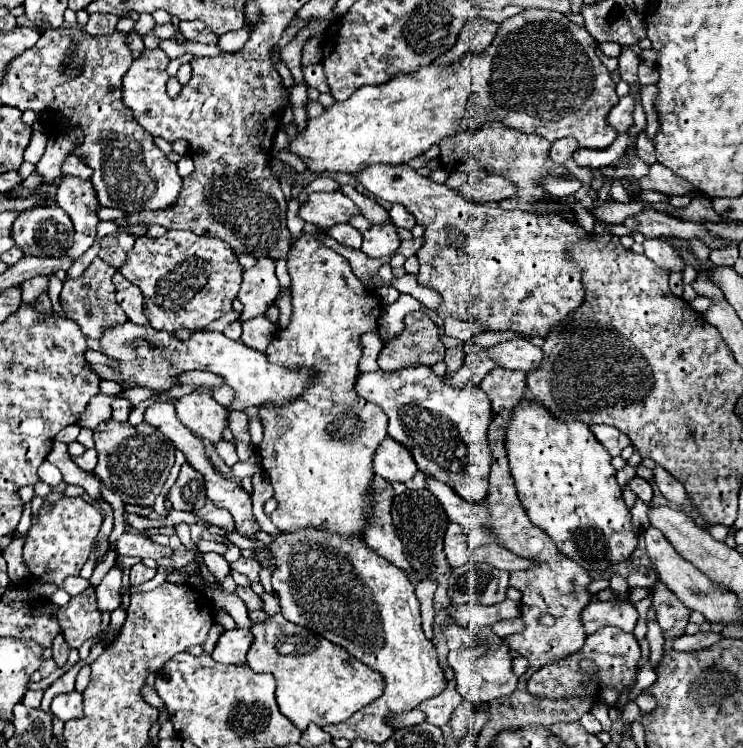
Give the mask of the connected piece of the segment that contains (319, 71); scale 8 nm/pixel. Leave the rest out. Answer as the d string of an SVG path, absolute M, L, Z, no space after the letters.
M322 63L306 65L302 71L304 71L304 81L308 83L308 87L318 89L320 93L328 93L330 91L330 87L326 83L326 75L324 75L324 65Z

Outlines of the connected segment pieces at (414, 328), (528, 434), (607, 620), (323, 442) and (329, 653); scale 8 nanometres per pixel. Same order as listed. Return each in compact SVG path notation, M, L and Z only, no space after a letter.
M408 313L404 317L404 331L390 339L380 355L382 371L396 371L408 365L434 365L444 359L446 347L440 341L440 327L426 313Z
M524 399L514 407L506 427L506 453L518 497L528 517L556 547L588 571L610 569L638 545L630 511L616 483L610 453L598 443L586 423L556 419L546 407Z
M592 599L582 611L584 631L590 635L604 625L620 627L626 633L632 633L638 621L638 611L628 601L598 601Z
M306 231L300 233L298 241L290 249L288 273L292 277L292 319L284 331L274 335L266 355L284 367L312 367L320 373L320 377L304 391L302 397L294 399L292 403L260 407L264 441L256 449L274 487L274 499L278 501L278 507L270 519L284 533L314 527L332 535L362 537L364 527L368 527L372 521L372 501L368 499L374 479L372 455L388 435L388 417L378 405L362 399L354 391L354 381L358 375L358 359L362 355L360 335L378 327L376 321L382 313L382 303L376 293L368 291L352 273L346 257L320 243Z
M276 613L268 621L252 625L252 645L248 651L248 665L258 673L272 673L278 681L276 701L282 711L300 731L310 723L318 727L346 721L360 707L372 703L382 695L382 677L356 661L344 647L326 641L314 631L294 625Z

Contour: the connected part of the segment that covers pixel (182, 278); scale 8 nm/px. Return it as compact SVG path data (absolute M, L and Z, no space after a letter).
M166 231L162 237L140 237L128 253L126 265L120 273L138 285L144 293L144 315L150 325L158 331L178 331L178 329L204 329L214 319L220 319L224 313L232 311L232 301L242 283L244 269L238 263L238 257L222 239L198 237L192 231Z

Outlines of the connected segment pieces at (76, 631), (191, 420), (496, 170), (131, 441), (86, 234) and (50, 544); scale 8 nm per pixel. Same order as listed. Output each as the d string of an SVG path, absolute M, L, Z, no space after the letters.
M88 587L62 605L58 609L58 623L70 647L80 647L86 639L96 637L100 633L102 619L96 607L94 587Z
M202 385L198 387L196 391L192 391L190 395L184 395L182 399L176 401L176 413L178 413L178 419L196 435L196 437L202 437L202 439L208 439L210 443L218 443L222 441L222 433L226 429L226 407L220 405L214 397L212 397L212 391Z
M484 123L472 139L468 141L468 131L458 131L452 137L442 139L440 143L440 165L448 171L464 171L476 179L486 175L504 175L506 179L514 181L518 187L516 197L500 201L500 209L520 209L520 211L532 211L536 209L534 203L548 197L536 181L544 175L556 175L564 177L568 171L562 165L556 165L548 159L550 141L542 139L540 135L524 135L520 131L512 131L512 127L504 127L498 123Z
M110 421L108 425L100 423L94 429L94 441L96 441L96 451L98 451L98 465L96 465L94 473L116 495L120 495L120 499L124 503L152 507L154 501L156 501L156 497L160 495L160 491L162 491L168 475L170 475L172 465L174 465L174 447L172 447L172 443L168 443L168 439L160 431L156 431L152 425L148 425L148 423L140 423L138 427L132 427L130 423L116 423L116 421Z
M62 177L56 199L58 205L70 215L76 229L74 245L72 249L66 251L66 255L78 259L92 247L96 237L96 225L98 225L96 193L90 181L82 181L78 177Z
M62 497L52 509L40 509L38 519L32 519L32 527L26 535L24 561L32 571L32 577L40 583L52 581L62 587L68 575L78 575L86 563L92 543L100 531L102 513L82 497Z

